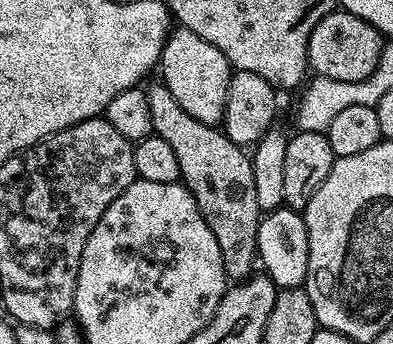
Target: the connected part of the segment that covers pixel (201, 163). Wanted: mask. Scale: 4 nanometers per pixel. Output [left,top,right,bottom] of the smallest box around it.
[146,83,262,283]

